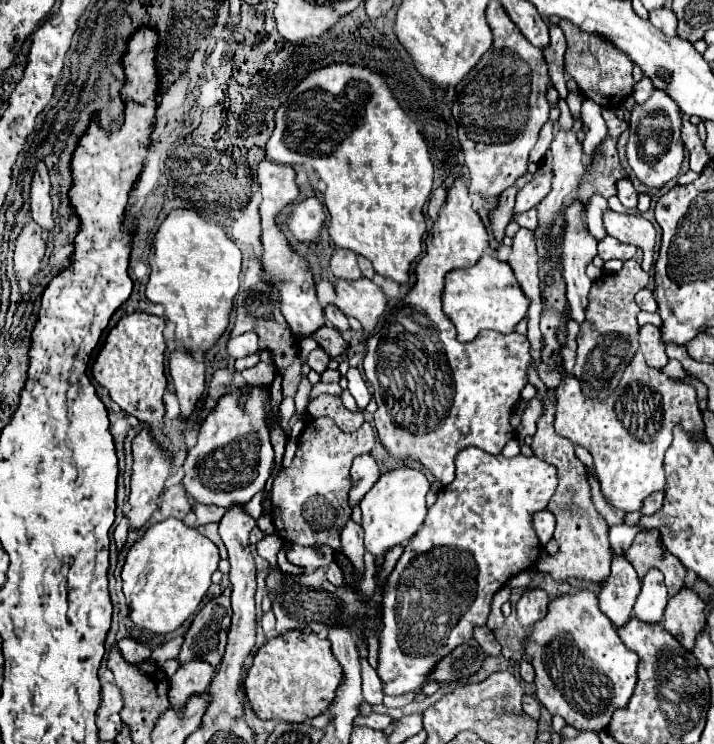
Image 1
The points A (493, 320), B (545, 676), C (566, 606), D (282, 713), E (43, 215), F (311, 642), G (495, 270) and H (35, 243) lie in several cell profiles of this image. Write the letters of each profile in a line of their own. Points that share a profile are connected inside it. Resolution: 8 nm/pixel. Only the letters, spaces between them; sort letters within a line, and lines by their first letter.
A G
B C
D F
E
H

